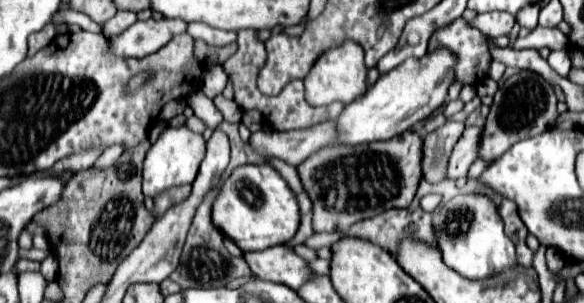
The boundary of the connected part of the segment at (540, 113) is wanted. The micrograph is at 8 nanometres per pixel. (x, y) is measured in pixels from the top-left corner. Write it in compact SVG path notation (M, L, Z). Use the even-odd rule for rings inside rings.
M520 71L510 79L506 79L504 85L500 85L494 95L490 113L482 129L478 157L490 163L496 157L502 157L504 151L508 151L516 141L522 141L526 137L542 133L544 129L550 129L556 123L556 119L558 119L558 111L556 111L556 95L552 85L548 85L534 71Z

